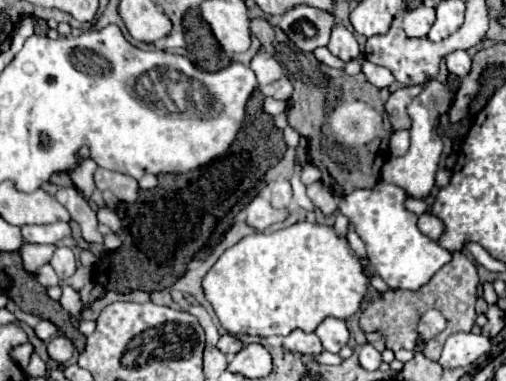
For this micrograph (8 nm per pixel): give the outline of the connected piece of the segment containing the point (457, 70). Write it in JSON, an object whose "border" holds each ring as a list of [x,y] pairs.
{"border":[[[454,51],[446,57],[446,65],[450,69],[450,73],[458,75],[458,77],[466,77],[468,71],[470,71],[470,65],[472,65],[472,59],[466,51]]]}

